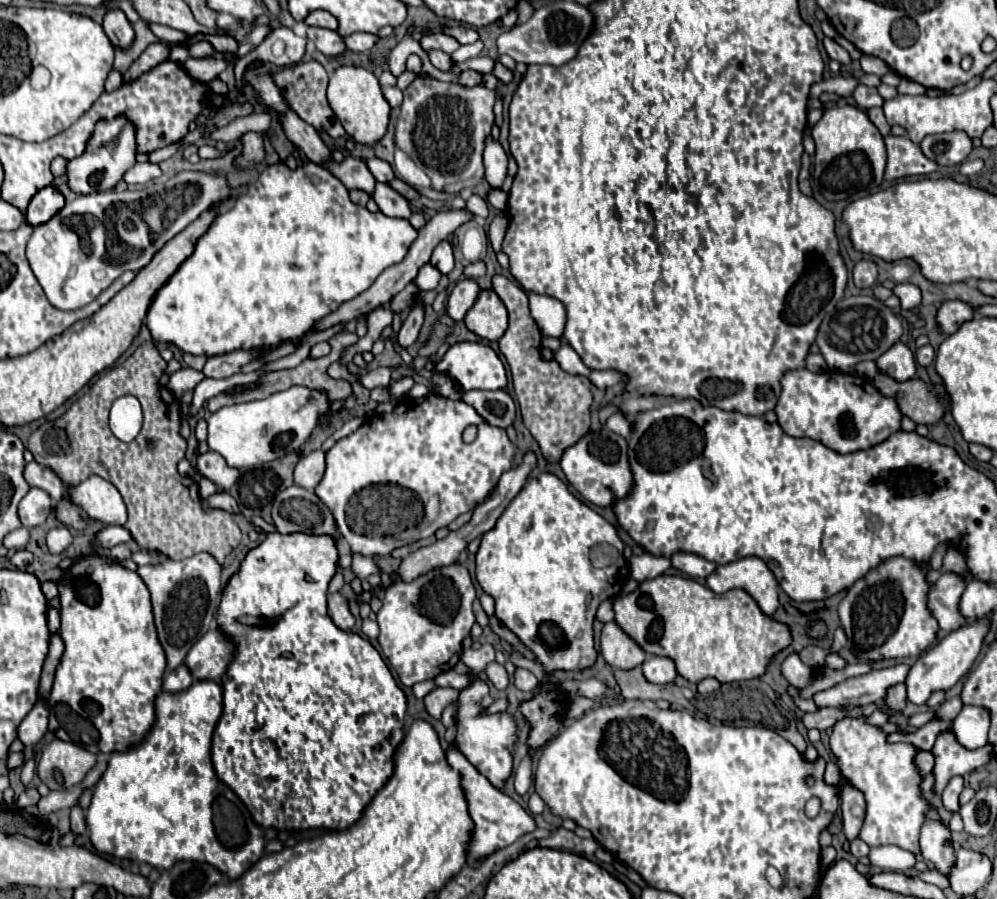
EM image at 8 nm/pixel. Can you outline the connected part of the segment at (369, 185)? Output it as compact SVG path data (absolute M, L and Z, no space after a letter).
M346 157L344 161L336 163L334 159L326 159L320 163L320 167L328 169L336 179L342 181L342 185L346 189L362 189L366 193L374 193L374 177L372 173L366 169L362 159L354 159L354 157Z

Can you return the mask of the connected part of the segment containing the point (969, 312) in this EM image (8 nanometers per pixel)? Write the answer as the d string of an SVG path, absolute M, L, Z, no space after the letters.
M946 301L938 311L938 327L942 333L956 333L958 327L974 319L974 307L966 301Z

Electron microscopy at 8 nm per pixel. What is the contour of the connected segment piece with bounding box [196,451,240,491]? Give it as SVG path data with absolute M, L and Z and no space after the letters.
M208 451L208 453L200 455L198 461L196 461L196 465L198 465L200 477L210 479L222 491L228 491L236 483L236 479L240 477L240 471L228 467L226 461L224 461L224 457L218 455L218 453L214 453L214 451Z

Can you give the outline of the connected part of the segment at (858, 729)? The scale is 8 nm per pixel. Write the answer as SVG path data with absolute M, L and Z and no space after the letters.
M844 717L832 727L830 751L834 753L840 775L846 783L862 791L866 799L866 819L858 837L868 843L868 847L898 845L918 855L920 829L928 819L926 813L934 811L932 801L920 791L922 775L914 761L920 749L910 743L888 743L886 737L888 733L870 725L868 717Z

